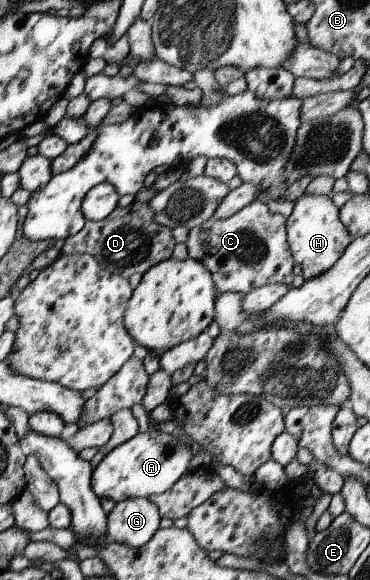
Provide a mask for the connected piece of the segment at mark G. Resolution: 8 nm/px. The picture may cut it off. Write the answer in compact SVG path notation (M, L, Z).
M147 498L117 503L107 517L107 538L134 549L144 547L155 536L162 520L158 508Z

